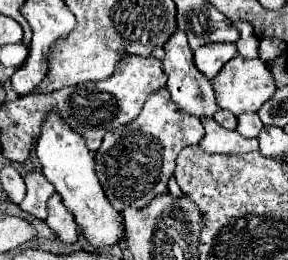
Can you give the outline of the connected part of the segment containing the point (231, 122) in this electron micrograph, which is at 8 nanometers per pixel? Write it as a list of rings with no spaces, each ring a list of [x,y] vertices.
[[[217,110],[213,118],[215,118],[223,128],[227,128],[227,130],[235,130],[235,126],[237,126],[237,118],[235,118],[231,112],[227,112],[227,110]]]

